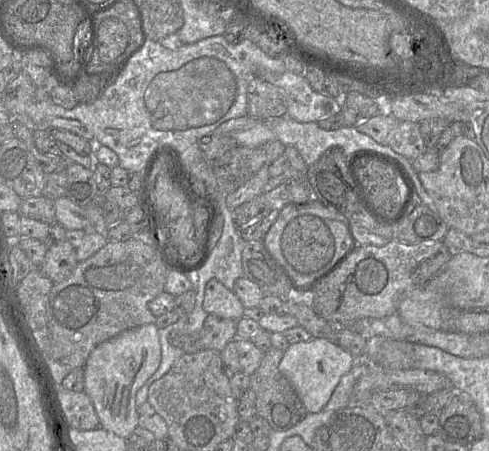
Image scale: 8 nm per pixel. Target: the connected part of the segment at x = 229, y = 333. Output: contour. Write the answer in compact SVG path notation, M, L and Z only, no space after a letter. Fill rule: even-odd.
M208 314L199 334L200 350L222 351L230 340L237 338L236 324L237 321Z

